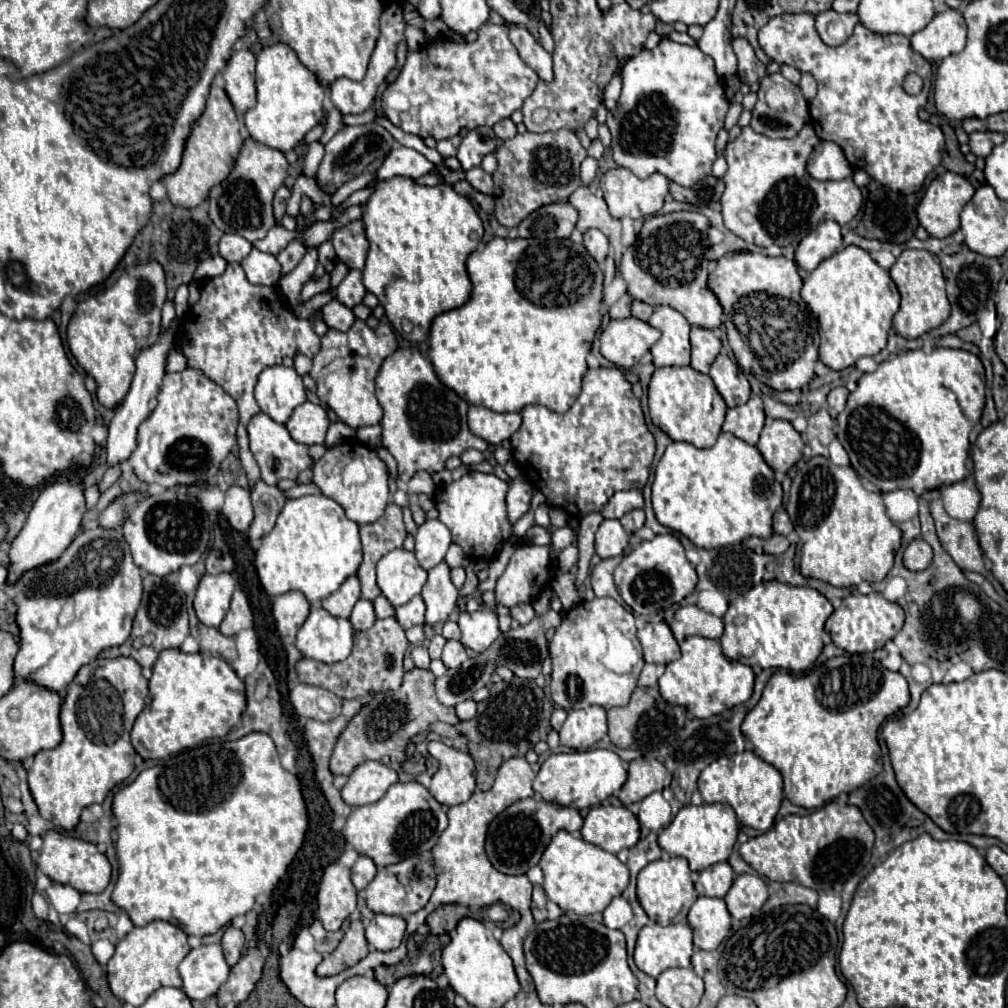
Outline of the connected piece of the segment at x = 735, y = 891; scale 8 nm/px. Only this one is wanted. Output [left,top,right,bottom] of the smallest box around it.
[725,875,767,919]

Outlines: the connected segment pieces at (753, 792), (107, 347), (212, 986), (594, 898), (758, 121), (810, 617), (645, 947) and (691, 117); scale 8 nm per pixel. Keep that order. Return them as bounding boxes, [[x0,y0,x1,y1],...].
[[699,751,783,831],[67,263,167,409],[179,945,229,1001],[539,831,629,915],[751,73,809,139],[723,581,833,671],[633,923,693,977],[607,39,729,187]]

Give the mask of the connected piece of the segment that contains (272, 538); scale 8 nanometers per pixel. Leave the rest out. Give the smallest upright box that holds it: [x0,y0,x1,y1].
[255,495,361,603]

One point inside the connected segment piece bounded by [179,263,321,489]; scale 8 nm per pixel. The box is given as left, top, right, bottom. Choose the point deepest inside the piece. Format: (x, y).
(235, 330)

